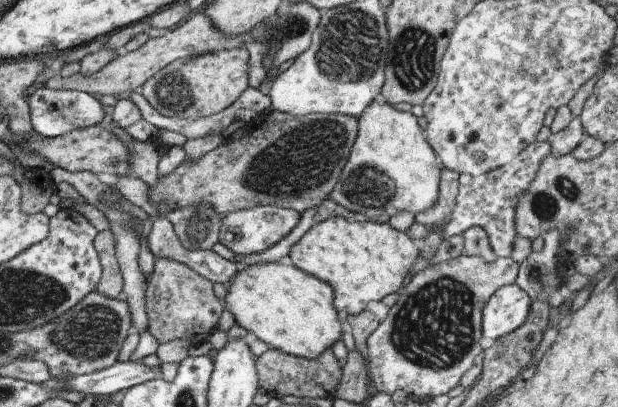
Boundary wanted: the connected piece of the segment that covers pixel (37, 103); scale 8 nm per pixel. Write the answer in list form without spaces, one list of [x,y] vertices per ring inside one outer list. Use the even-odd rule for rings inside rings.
[[[44,87],[28,96],[30,106],[30,120],[32,127],[39,134],[56,137],[75,129],[91,128],[99,125],[106,112],[92,94],[74,90],[51,90]]]

